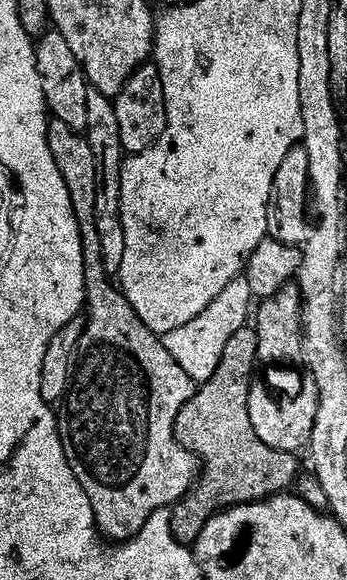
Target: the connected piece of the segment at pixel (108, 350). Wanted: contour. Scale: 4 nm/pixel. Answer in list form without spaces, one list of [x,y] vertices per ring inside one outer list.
[[[52,118],[47,125],[47,136],[49,149],[53,149],[53,157],[57,161],[57,169],[61,169],[65,177],[65,185],[69,185],[69,197],[77,213],[83,238],[87,286],[78,371],[65,400],[67,416],[61,419],[63,448],[77,481],[81,481],[81,489],[85,489],[89,497],[100,536],[111,541],[131,541],[147,524],[149,517],[153,517],[153,513],[174,507],[186,499],[188,491],[196,486],[201,463],[175,440],[175,422],[184,405],[195,396],[197,384],[189,377],[189,373],[185,373],[185,369],[181,369],[181,365],[177,365],[177,361],[173,361],[173,357],[169,357],[169,349],[165,349],[162,338],[154,335],[145,321],[137,317],[133,305],[129,305],[122,290],[103,267],[101,237],[97,233],[95,220],[99,188],[97,161],[93,157],[93,149],[89,149],[86,134],[69,129],[65,121]]]

